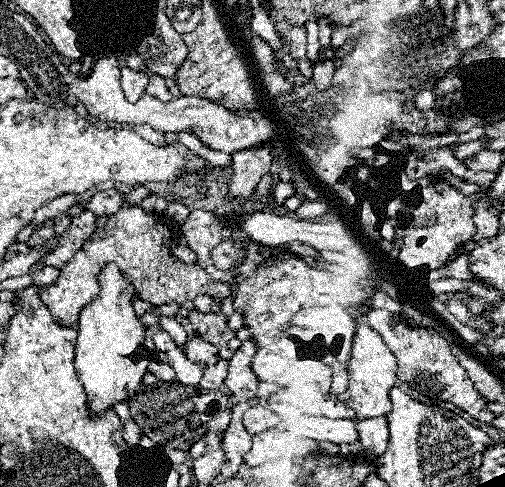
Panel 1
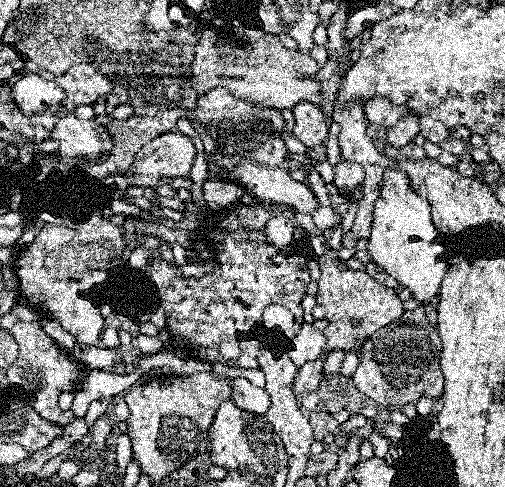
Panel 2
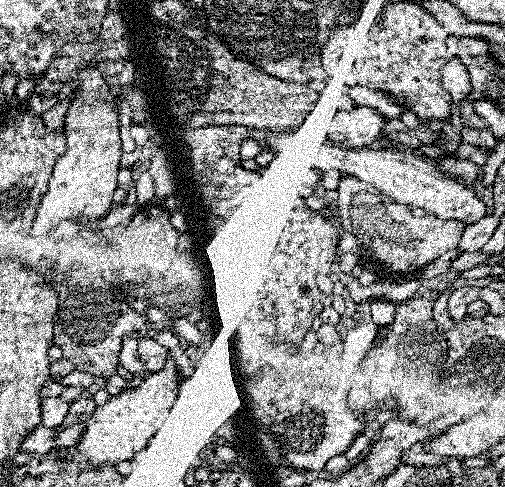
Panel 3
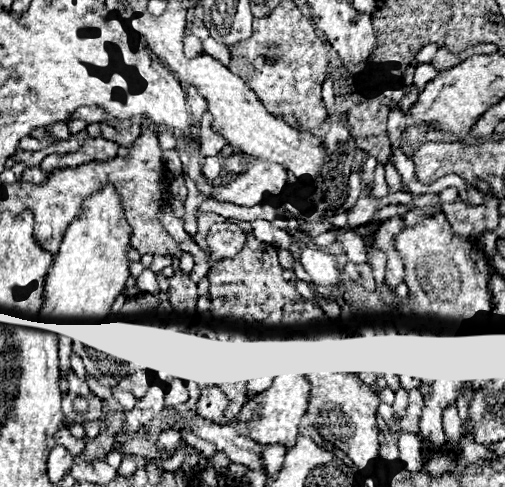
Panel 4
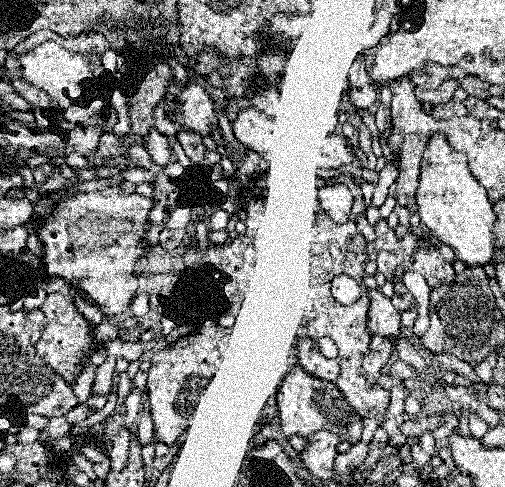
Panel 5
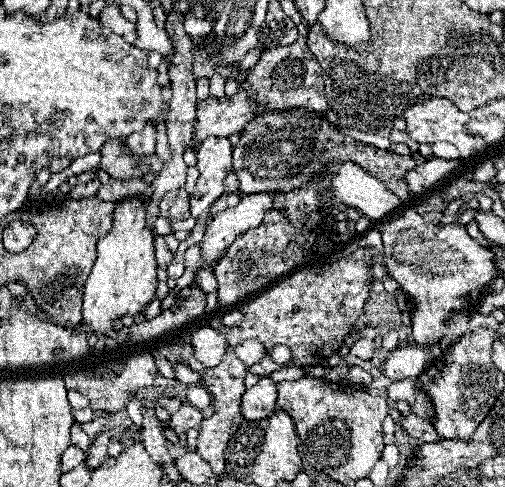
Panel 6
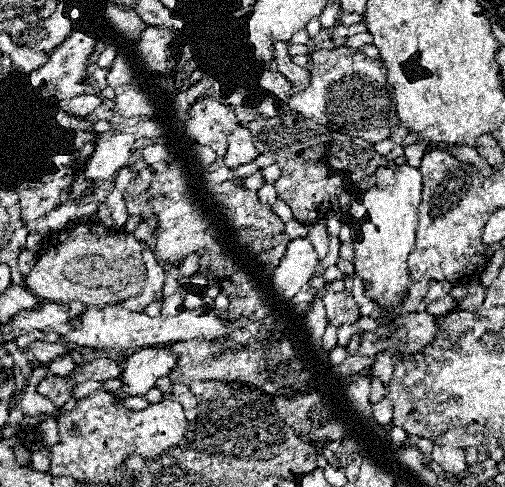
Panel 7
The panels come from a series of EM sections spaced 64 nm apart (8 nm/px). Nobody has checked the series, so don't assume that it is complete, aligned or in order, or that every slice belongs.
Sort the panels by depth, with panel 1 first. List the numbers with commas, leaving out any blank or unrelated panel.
1, 4, 5, 2, 6, 7, 3

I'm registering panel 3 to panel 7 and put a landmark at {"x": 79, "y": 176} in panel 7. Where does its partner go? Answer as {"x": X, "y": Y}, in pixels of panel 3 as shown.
{"x": 383, "y": 330}

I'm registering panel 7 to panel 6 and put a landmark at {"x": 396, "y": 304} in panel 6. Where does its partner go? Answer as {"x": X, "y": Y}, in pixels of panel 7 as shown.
{"x": 128, "y": 209}

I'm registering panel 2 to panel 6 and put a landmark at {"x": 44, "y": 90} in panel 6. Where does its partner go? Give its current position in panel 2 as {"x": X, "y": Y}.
{"x": 477, "y": 64}

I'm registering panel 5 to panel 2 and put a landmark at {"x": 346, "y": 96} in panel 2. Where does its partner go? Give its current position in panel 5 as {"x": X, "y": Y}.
{"x": 395, "y": 60}

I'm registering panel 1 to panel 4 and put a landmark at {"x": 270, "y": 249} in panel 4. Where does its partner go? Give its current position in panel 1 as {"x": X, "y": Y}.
{"x": 282, "y": 245}

